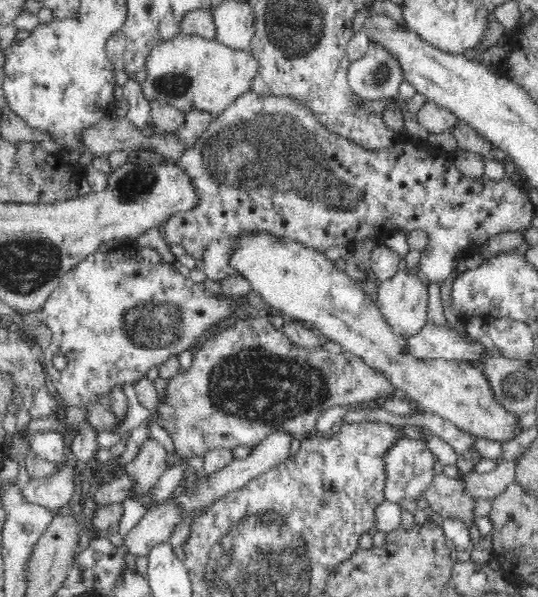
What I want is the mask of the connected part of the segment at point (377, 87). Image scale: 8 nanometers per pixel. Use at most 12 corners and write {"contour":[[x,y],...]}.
{"contour":[[373,41],[349,64],[352,95],[363,101],[397,96],[395,58]]}

